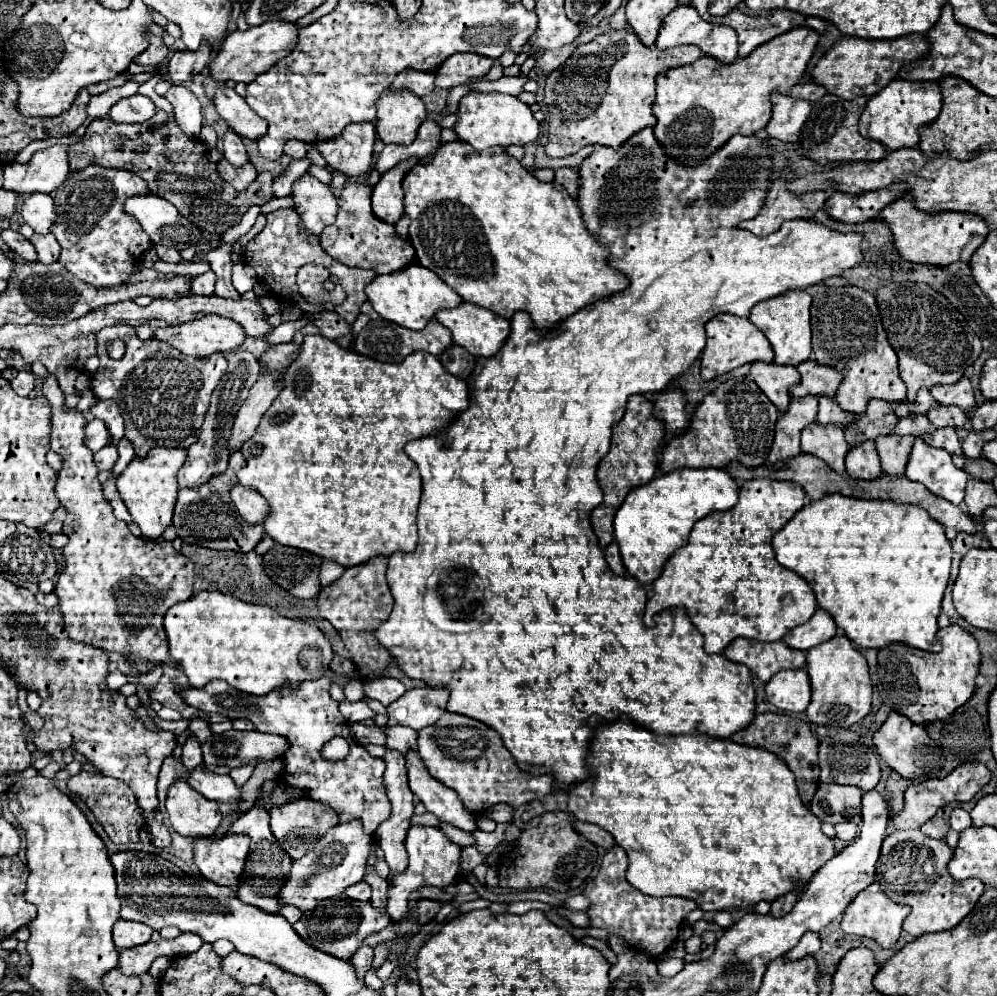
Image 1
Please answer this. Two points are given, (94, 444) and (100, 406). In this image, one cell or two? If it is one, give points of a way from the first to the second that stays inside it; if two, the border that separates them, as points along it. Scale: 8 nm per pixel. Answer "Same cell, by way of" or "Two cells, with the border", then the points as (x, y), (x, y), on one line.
Two cells, with the border (95, 418), (101, 419), (101, 421), (105, 422), (105, 425), (109, 430), (109, 435), (111, 436), (111, 444)

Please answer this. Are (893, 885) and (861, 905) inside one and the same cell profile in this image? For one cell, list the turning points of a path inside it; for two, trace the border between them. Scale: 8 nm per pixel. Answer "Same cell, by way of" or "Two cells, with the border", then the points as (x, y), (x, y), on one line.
Two cells, with the border (874, 882), (879, 883), (885, 895), (891, 901), (910, 907), (910, 913), (903, 921), (902, 930)

